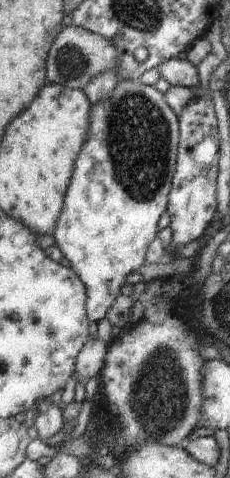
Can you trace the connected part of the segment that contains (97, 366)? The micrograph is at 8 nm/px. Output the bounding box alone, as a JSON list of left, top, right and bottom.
[76,337,107,383]

